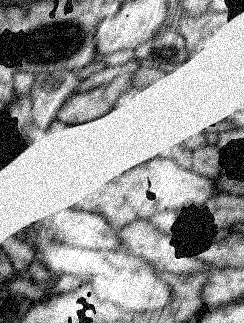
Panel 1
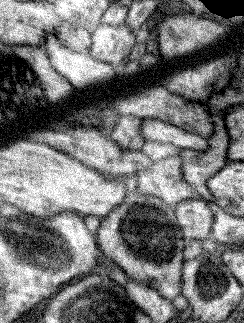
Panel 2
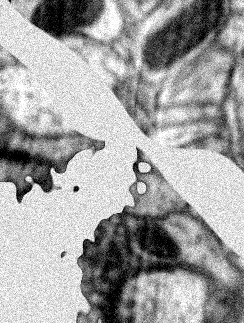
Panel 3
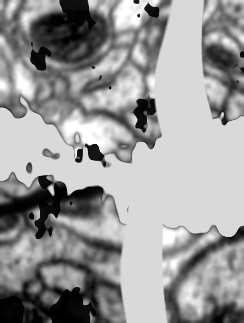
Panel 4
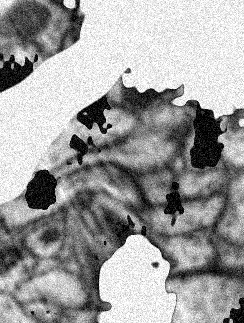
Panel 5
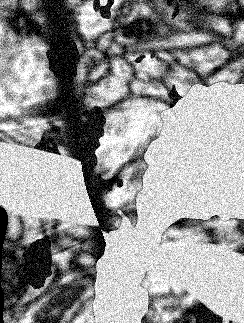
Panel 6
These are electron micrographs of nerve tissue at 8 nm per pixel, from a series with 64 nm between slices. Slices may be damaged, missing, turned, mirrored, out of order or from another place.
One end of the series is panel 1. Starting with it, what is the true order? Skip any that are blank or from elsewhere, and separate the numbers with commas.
1, 6, 4, 5, 2, 3

